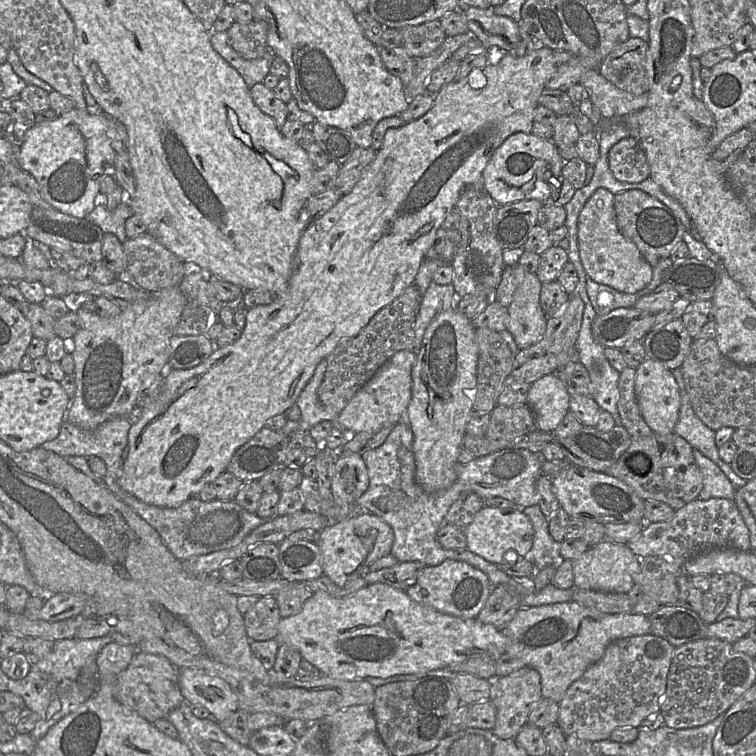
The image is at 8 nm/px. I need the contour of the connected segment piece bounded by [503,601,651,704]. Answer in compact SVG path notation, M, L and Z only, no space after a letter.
M575 601L520 608L503 630L507 638L506 653L522 660L527 667L534 668L541 676L542 698L561 702L570 685L585 671L599 661L606 648L614 641L650 633L649 617L643 614L606 614Z

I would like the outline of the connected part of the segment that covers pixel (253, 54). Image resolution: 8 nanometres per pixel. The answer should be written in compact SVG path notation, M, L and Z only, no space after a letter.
M263 20L234 22L227 30L228 43L244 59L258 59L270 51L267 45L268 30L269 24Z

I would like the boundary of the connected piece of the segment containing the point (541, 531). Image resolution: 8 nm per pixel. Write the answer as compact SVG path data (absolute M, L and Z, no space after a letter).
M539 505L520 508L531 520L534 530L533 544L530 550L530 559L536 570L559 563L560 543L553 540L549 533L548 518L546 518Z

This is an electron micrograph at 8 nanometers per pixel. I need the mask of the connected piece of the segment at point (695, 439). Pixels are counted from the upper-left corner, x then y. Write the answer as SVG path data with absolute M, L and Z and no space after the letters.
M677 368L671 371L676 379L680 395L680 412L673 433L684 438L693 449L699 450L716 463L732 484L736 488L740 488L747 481L740 478L732 467L720 458L719 447L715 443L716 431L706 426L695 414L685 388L681 369Z

